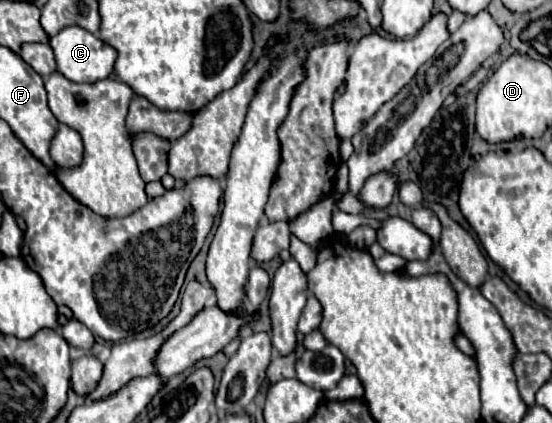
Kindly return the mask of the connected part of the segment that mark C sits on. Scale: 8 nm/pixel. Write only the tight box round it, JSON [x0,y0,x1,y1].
[49,25,117,83]

